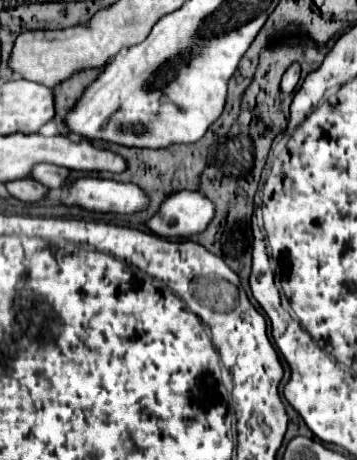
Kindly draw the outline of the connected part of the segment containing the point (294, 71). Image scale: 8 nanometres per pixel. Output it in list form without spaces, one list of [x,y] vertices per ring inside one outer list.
[[[297,62],[291,64],[291,66],[285,70],[283,82],[281,82],[283,94],[291,94],[291,92],[295,90],[295,86],[297,86],[297,82],[299,82],[299,72],[301,72],[301,66],[299,66]]]

